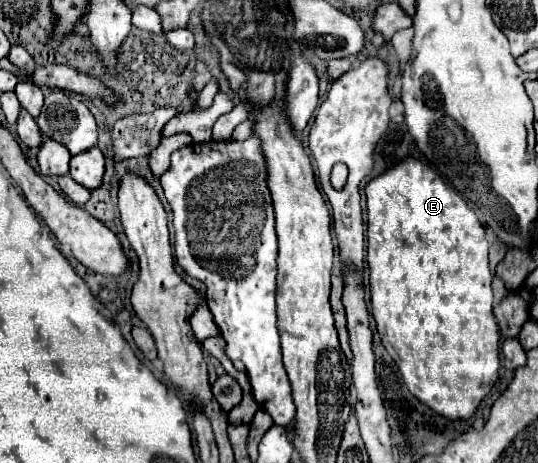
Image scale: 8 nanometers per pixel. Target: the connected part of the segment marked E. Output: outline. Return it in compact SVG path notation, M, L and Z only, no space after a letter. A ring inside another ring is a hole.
M407 156L387 168L383 174L375 176L365 186L367 196L367 238L369 238L369 284L371 284L371 312L377 322L377 332L381 334L383 346L399 366L403 380L411 394L415 394L423 404L433 408L435 412L447 416L447 418L471 418L479 406L479 402L489 394L493 384L497 382L497 370L499 370L499 326L493 316L493 290L491 280L493 274L489 270L489 244L485 240L485 230L477 218L477 214L467 206L467 202L445 182L431 166L421 162L419 158Z

